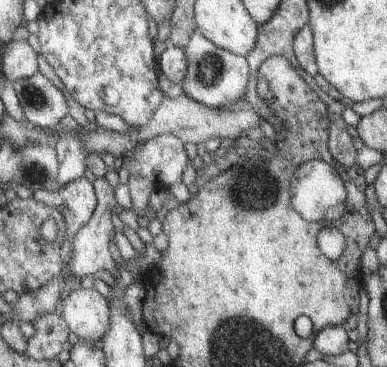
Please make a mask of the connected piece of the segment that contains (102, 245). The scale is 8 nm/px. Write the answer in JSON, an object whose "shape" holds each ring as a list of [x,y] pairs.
{"shape":[[[105,176],[103,178],[96,179],[94,182],[97,188],[97,196],[99,196],[99,208],[95,212],[95,216],[91,218],[91,222],[77,234],[77,238],[73,240],[73,248],[75,248],[75,254],[71,258],[71,264],[69,264],[69,274],[73,276],[79,276],[79,278],[85,278],[85,276],[91,276],[101,272],[101,270],[109,270],[117,279],[121,278],[121,266],[115,262],[113,258],[113,252],[111,252],[111,240],[114,241],[117,230],[120,228],[120,224],[115,215],[115,206],[117,206],[117,199],[115,196],[115,187],[107,180]]]}

